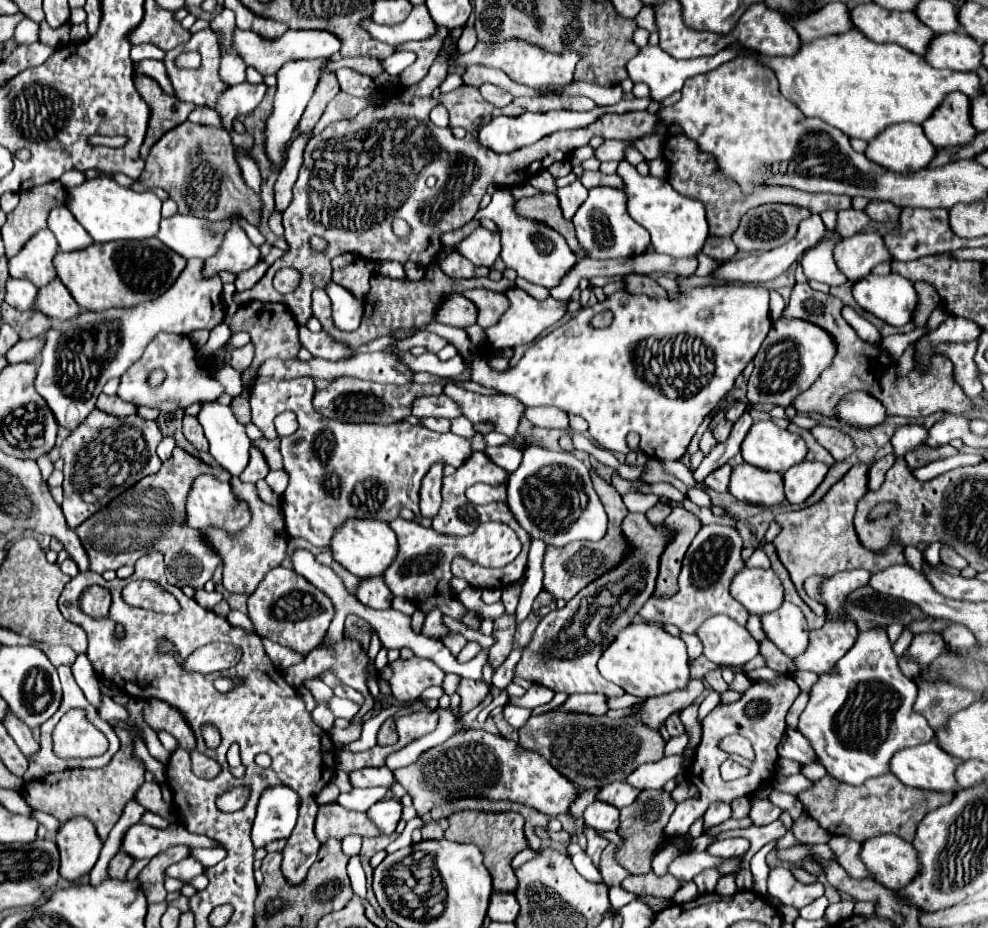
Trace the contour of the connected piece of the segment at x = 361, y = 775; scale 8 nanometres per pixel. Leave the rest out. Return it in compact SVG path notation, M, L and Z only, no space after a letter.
M369 767L351 773L353 787L391 787L395 783L393 773L387 767Z

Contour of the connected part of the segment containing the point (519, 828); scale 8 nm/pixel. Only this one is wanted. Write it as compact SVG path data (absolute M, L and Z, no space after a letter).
M459 811L449 817L449 829L445 837L455 843L473 843L485 855L485 867L493 877L495 891L509 891L517 889L517 877L511 867L511 859L527 847L527 839L523 835L523 817L519 813L477 813L477 811Z

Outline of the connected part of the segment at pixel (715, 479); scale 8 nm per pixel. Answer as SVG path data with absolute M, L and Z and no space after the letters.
M723 465L719 467L717 471L709 473L705 477L705 485L713 491L719 491L719 493L727 493L727 485L729 485L729 475L731 475L731 465Z

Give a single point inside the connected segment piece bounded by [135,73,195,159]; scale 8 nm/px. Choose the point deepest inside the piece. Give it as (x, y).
(167, 111)

